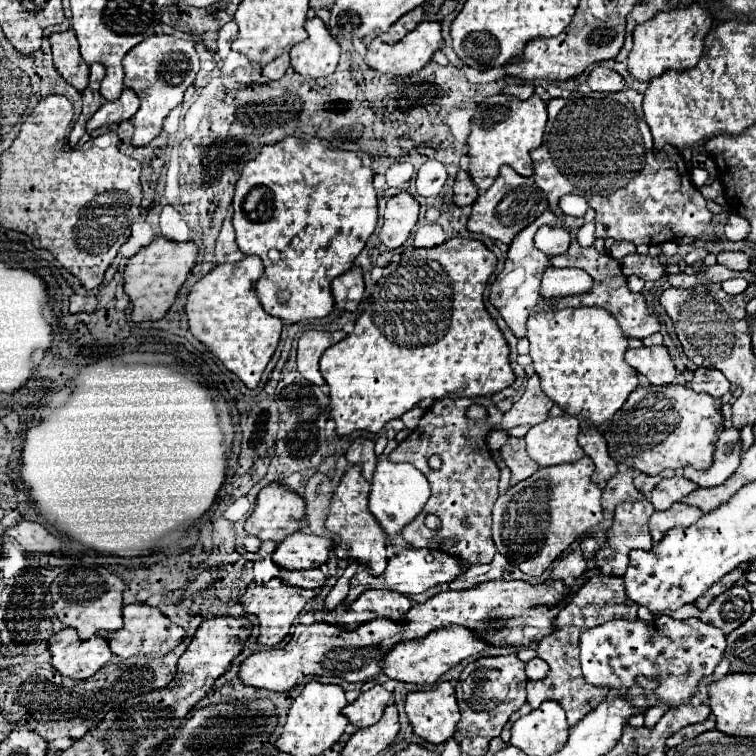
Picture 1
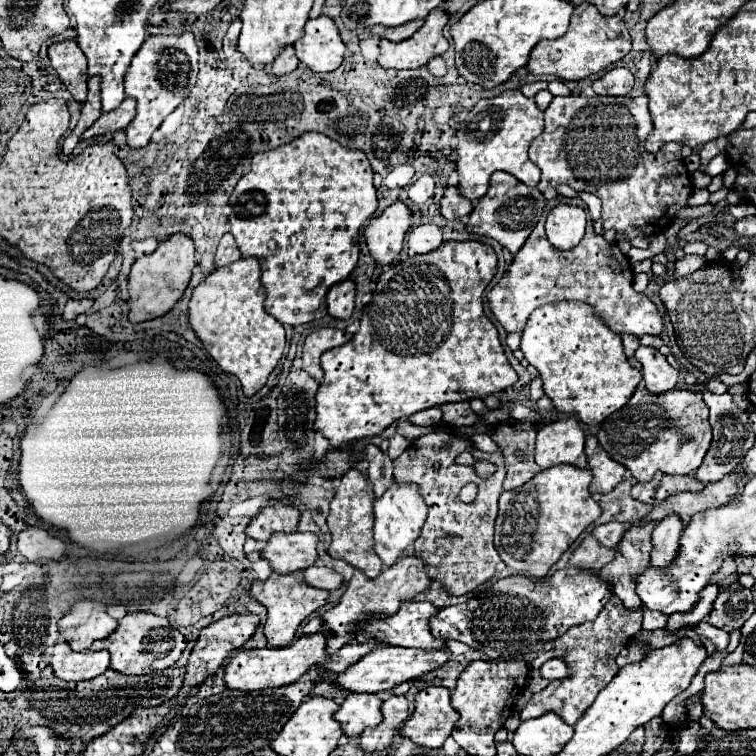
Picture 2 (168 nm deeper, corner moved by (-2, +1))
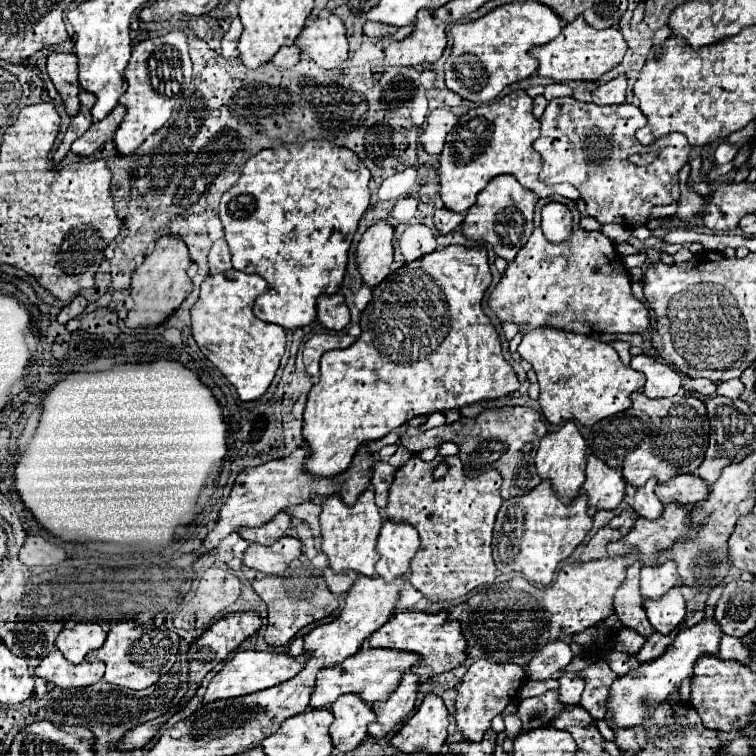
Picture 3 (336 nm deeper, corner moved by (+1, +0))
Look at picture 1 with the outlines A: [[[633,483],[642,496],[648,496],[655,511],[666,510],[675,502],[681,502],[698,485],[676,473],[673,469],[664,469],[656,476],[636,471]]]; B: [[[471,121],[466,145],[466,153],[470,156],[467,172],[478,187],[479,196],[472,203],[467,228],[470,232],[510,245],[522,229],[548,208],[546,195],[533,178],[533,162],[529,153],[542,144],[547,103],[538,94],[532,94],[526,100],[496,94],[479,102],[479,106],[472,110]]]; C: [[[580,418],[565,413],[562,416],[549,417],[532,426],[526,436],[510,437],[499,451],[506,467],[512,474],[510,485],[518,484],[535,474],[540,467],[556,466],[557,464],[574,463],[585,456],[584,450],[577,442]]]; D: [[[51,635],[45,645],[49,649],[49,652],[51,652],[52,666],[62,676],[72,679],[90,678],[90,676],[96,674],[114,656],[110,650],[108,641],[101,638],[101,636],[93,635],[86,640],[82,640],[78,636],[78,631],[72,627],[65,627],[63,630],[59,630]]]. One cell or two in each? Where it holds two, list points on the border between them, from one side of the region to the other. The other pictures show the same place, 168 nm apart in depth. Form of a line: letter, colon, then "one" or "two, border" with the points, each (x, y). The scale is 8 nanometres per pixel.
A: two, border (677, 473), (664, 477), (651, 490), (648, 496)
B: two, border (532, 176), (521, 175), (505, 164), (491, 184), (479, 193)
C: two, border (524, 438), (525, 450), (540, 466)
D: one

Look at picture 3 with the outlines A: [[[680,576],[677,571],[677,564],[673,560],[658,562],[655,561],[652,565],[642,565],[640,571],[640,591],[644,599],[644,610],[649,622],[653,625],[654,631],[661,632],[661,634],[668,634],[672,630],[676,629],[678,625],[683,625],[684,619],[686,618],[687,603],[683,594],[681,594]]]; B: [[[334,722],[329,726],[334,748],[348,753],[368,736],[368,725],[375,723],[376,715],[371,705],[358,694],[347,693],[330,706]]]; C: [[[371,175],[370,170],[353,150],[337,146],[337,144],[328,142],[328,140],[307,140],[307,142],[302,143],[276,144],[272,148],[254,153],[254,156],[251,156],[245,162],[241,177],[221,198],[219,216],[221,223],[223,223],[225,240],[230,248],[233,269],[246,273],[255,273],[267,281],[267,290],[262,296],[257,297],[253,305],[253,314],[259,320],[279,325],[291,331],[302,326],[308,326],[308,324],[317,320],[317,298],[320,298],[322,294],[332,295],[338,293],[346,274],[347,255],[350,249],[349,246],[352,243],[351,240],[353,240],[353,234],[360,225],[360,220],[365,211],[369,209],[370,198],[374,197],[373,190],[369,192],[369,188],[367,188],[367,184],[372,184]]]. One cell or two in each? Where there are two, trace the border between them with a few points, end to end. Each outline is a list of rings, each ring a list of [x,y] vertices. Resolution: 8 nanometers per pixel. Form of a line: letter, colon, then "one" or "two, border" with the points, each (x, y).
A: two, border (678, 584), (675, 584), (661, 597), (644, 599)
B: one
C: one

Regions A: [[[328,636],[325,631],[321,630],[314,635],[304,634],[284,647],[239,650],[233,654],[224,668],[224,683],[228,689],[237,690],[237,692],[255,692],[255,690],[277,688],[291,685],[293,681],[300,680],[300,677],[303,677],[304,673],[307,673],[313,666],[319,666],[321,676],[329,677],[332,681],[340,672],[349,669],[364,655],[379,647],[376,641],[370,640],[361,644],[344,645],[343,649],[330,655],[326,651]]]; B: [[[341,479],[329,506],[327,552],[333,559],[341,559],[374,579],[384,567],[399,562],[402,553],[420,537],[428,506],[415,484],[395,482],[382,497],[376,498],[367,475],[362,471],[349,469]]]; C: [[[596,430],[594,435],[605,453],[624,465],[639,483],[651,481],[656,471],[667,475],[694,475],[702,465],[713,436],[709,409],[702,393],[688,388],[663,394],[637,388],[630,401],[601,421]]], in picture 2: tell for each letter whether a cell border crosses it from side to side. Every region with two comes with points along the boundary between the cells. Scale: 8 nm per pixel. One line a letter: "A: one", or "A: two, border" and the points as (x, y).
A: one
B: two, border (377, 498), (372, 506), (374, 515), (372, 527), (373, 549), (384, 566)
C: one

